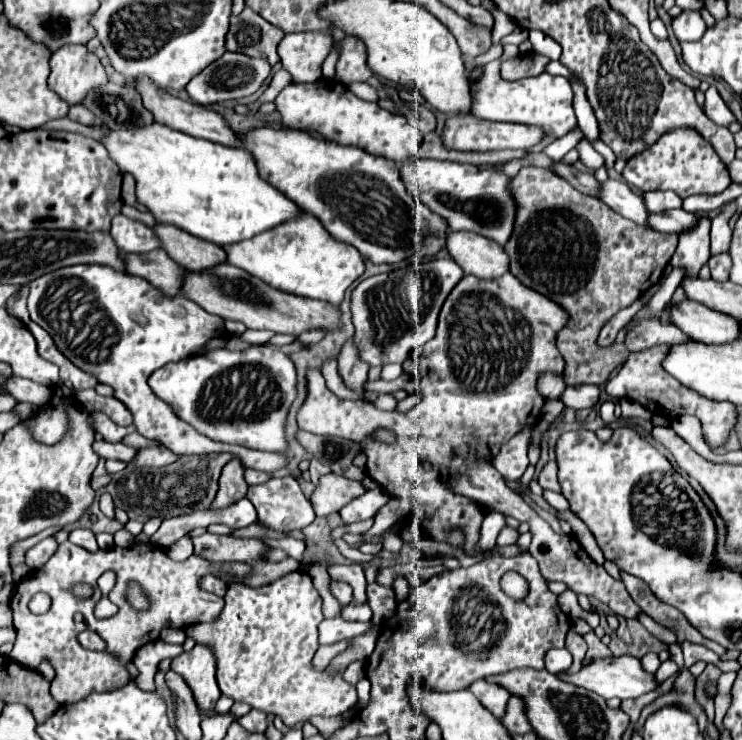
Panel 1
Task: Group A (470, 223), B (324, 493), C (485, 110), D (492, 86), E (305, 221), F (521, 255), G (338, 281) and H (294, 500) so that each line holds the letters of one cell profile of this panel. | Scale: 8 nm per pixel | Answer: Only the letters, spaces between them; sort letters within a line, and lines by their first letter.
A
B
C D
E G
F
H

